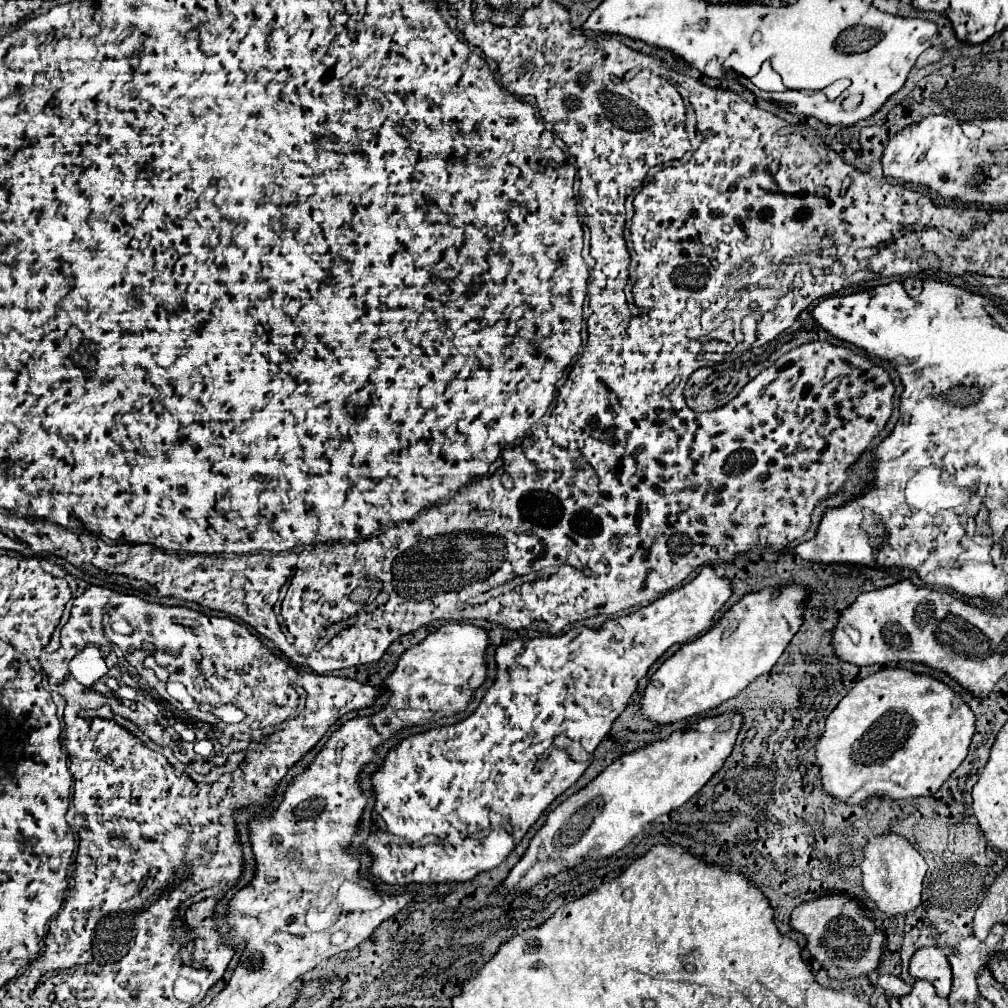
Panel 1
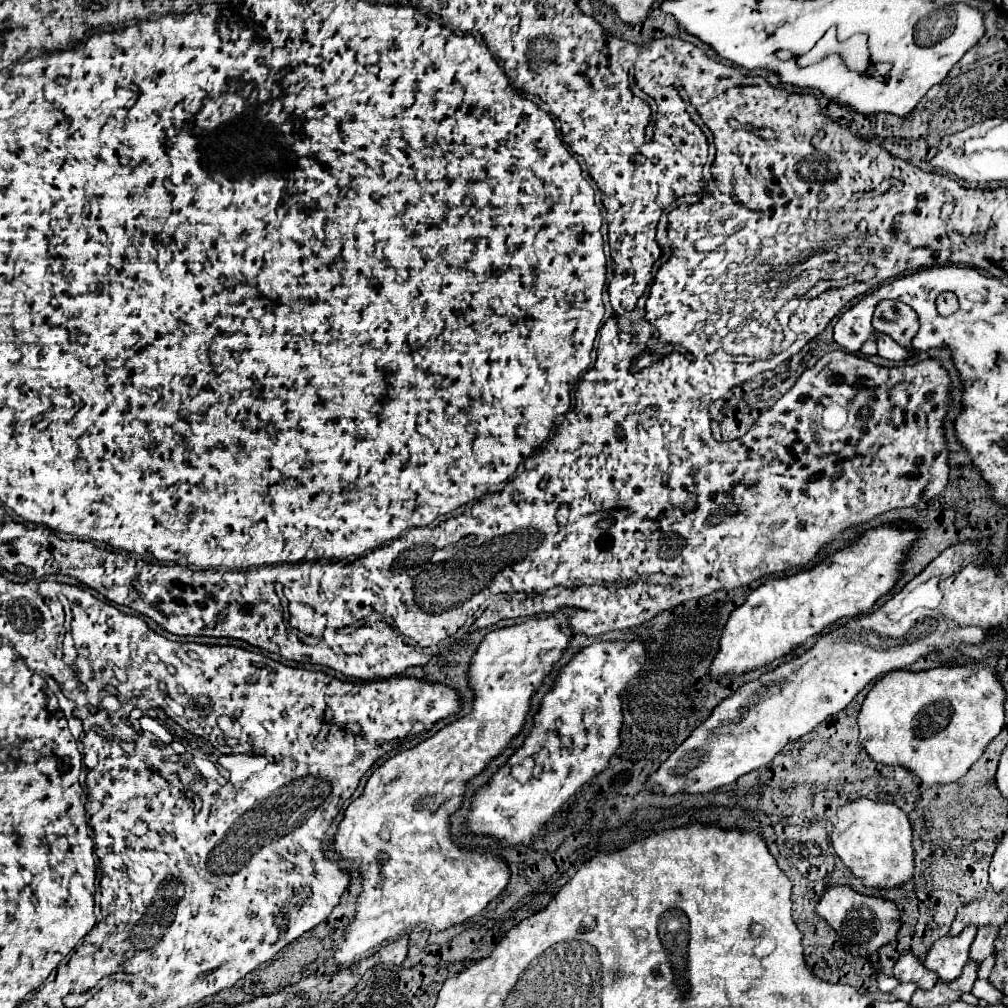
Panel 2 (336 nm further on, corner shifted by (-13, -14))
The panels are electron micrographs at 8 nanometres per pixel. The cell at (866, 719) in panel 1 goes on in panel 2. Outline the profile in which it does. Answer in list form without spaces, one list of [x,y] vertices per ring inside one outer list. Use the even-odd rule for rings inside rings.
[[[945,664],[923,672],[895,670],[877,680],[863,700],[859,712],[859,742],[875,762],[905,766],[927,786],[949,784],[965,776],[971,764],[979,760],[985,746],[1001,732],[1005,724],[1003,704],[1003,684],[987,664]]]

